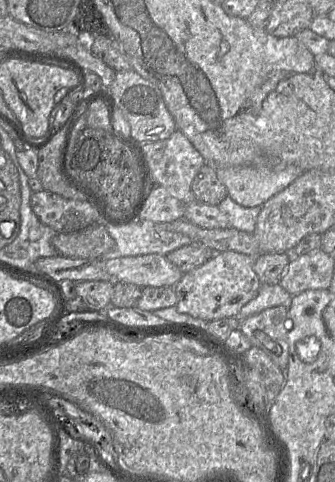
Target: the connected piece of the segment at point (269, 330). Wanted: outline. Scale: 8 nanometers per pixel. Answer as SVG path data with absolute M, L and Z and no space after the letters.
M274 306L249 316L241 321L240 330L252 346L263 350L280 369L286 371L289 357L286 306Z

